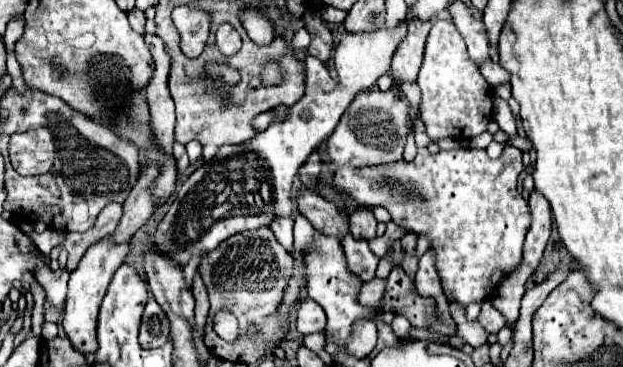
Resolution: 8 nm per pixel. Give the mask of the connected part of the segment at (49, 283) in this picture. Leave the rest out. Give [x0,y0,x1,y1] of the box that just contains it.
[36,262,68,308]

